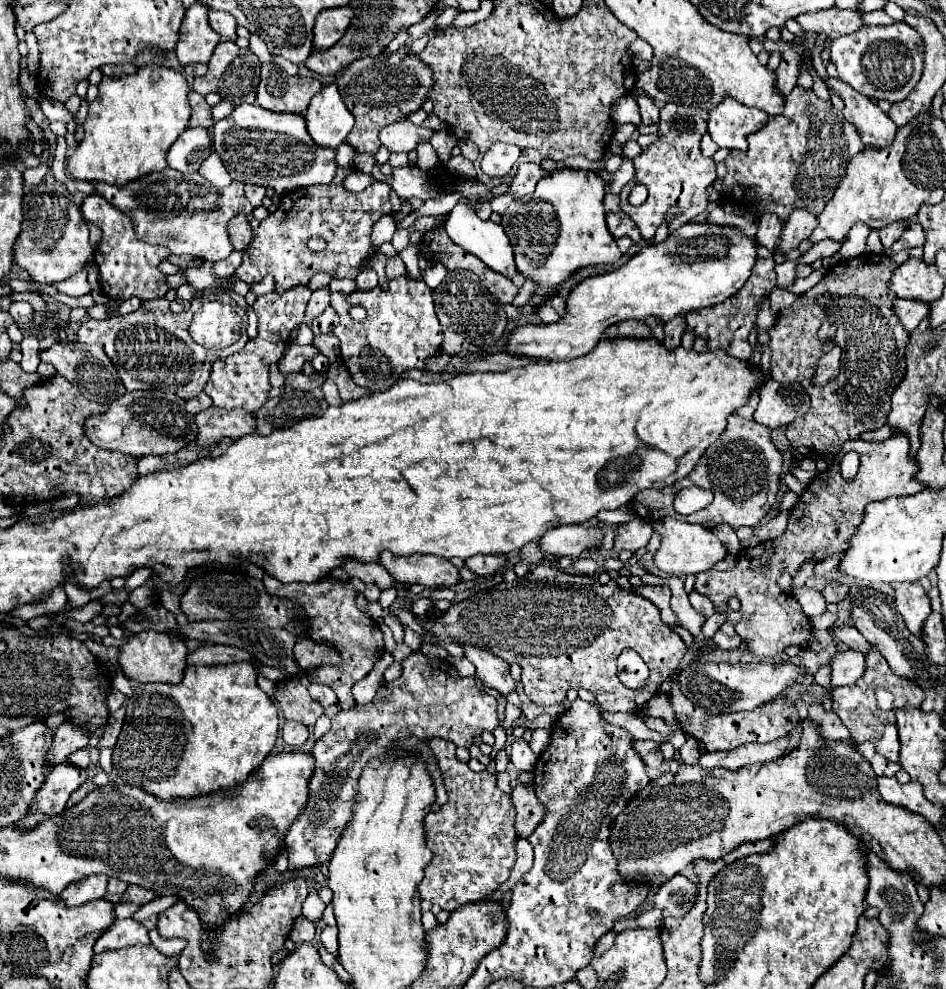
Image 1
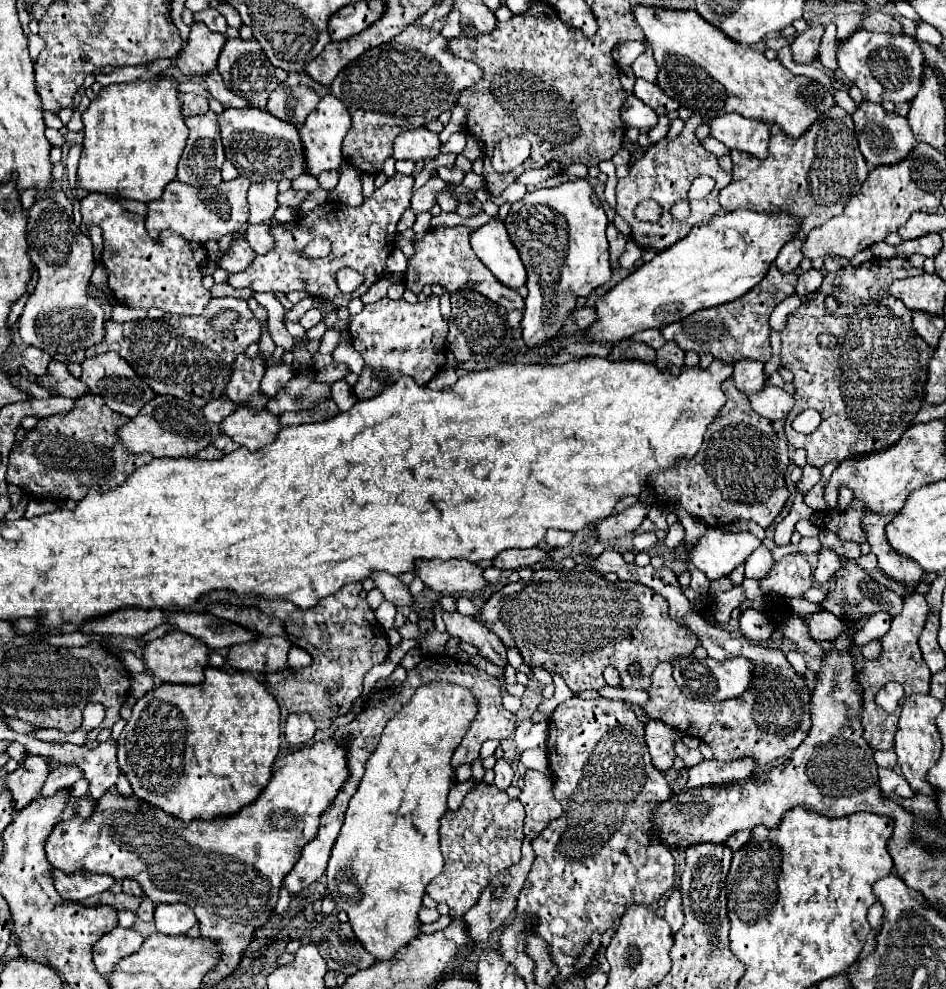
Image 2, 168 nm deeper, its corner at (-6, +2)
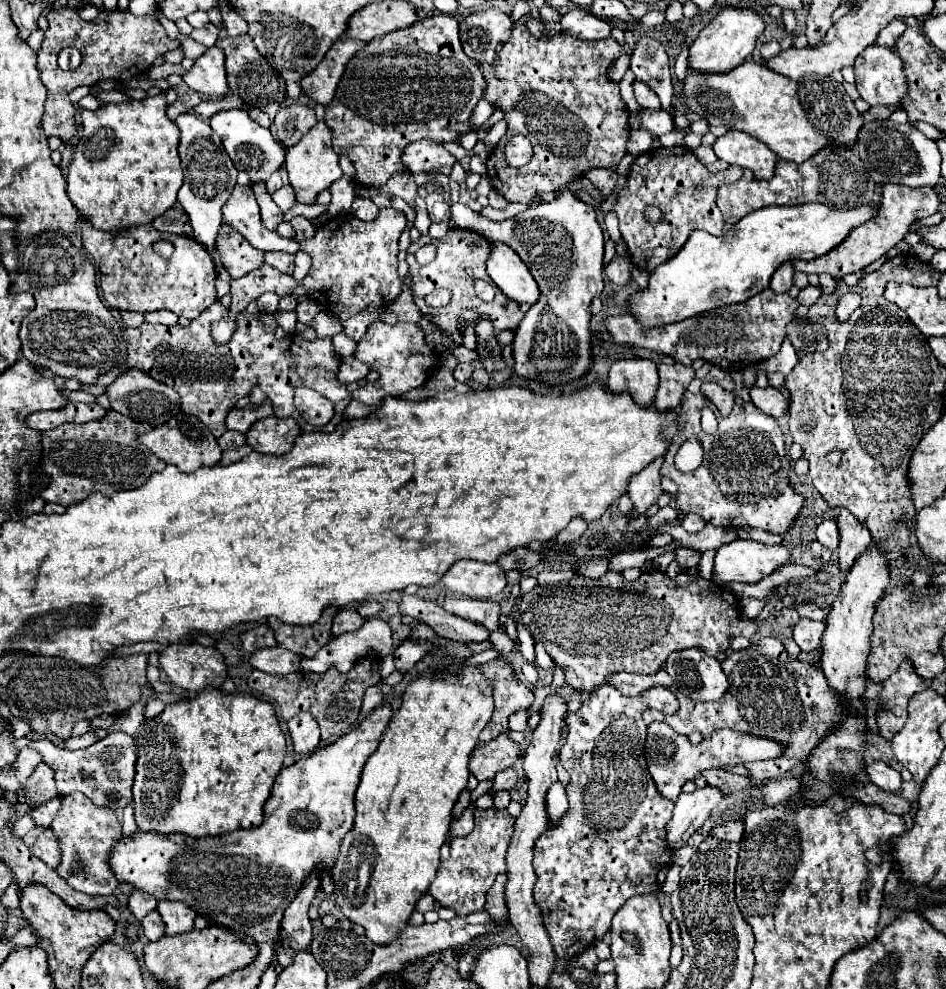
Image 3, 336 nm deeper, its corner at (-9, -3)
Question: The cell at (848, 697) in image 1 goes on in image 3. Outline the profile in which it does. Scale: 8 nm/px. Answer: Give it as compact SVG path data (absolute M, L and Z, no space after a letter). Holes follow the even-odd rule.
M903 662L899 670L883 682L883 690L879 692L881 710L877 714L877 728L883 738L891 740L901 730L901 726L907 722L909 698L925 688L925 680L911 670L909 662Z

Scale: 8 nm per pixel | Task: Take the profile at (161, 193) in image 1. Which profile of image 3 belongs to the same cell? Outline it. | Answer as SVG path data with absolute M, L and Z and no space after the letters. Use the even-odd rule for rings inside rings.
M235 186L235 190L231 192L227 204L223 206L223 222L231 224L249 240L251 246L261 252L299 252L297 240L281 238L277 232L271 232L261 224L257 200L253 196L253 190L247 186Z

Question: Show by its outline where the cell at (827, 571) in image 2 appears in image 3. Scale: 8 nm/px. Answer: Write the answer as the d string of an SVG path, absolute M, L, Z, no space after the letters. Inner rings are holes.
M829 518L829 520L825 520L823 524L819 524L819 528L815 530L815 534L817 534L817 540L819 540L823 546L829 546L831 550L837 550L839 530L837 530L837 524L835 524L835 518Z

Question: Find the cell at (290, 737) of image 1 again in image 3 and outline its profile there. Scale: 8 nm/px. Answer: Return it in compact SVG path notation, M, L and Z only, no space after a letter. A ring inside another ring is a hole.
M299 712L287 724L289 724L289 734L291 734L291 740L293 740L295 752L311 754L319 744L317 720L307 712Z

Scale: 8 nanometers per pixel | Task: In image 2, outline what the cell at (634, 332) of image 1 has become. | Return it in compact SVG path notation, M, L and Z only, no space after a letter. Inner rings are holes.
M624 339L624 341L620 341L618 345L614 345L614 349L612 349L612 353L610 353L610 357L614 359L614 361L618 361L618 359L624 359L624 357L620 357L620 351L626 355L626 357L634 357L634 359L642 359L642 361L656 361L656 351L650 347L650 345L646 345L646 343L640 343L640 341L632 341L632 339Z

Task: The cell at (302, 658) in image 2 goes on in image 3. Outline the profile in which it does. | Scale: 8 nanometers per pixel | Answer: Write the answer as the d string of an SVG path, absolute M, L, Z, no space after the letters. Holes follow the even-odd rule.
M369 618L355 632L345 632L345 634L339 634L339 636L331 636L327 646L323 646L313 658L301 658L301 666L303 666L305 672L325 672L331 666L337 666L337 670L341 674L345 674L355 666L355 662L359 662L359 658L365 658L365 654L375 654L375 656L383 658L391 652L393 652L393 642L391 642L389 624L385 620L379 620L379 618Z

